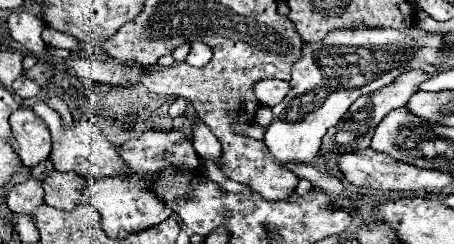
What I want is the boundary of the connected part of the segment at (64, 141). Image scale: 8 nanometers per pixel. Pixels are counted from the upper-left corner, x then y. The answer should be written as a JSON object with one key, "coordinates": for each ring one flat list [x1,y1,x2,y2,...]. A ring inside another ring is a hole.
{"coordinates":[[38,100,32,104,32,110,36,112,36,116,40,116,50,132,52,132,52,162,54,162,54,168,58,172,76,172,76,174,82,174,82,176,92,176,92,178,102,178,102,176,124,176,128,174,128,164,120,158,116,146,112,146,104,136,102,132,98,130,96,124,84,120,84,122,74,122,72,128,64,128,62,126,62,120,60,120,60,114,50,108,46,102]]}

